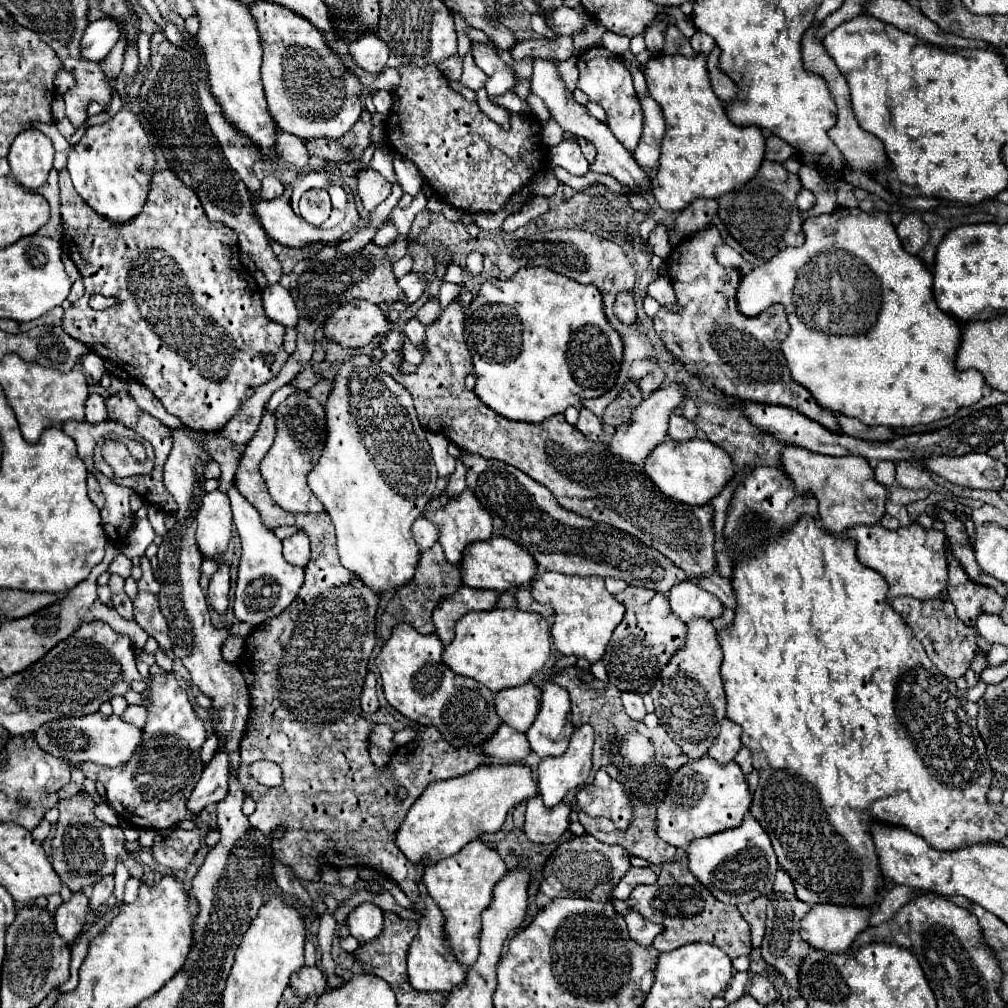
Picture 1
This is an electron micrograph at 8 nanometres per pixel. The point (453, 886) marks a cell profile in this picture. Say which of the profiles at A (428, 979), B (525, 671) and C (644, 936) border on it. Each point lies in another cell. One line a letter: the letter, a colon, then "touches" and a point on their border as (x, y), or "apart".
A: touches (445, 931)
B: apart
C: apart

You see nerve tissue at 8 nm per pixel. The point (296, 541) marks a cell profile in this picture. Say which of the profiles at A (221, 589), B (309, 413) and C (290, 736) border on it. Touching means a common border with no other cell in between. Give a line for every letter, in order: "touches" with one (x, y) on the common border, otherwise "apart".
A: apart
B: apart
C: touches (310, 545)

